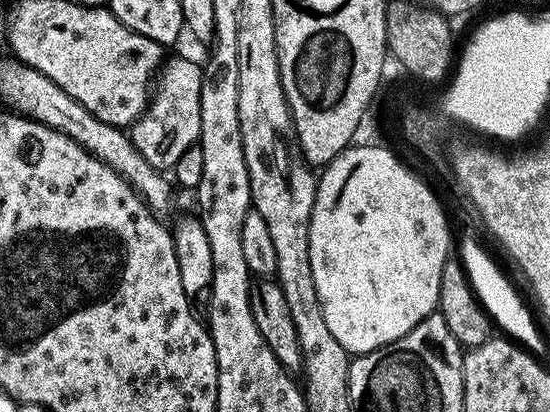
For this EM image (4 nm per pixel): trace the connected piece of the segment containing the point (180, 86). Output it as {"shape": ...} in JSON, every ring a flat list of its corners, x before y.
{"shape":[[172,57,163,62,154,81,144,114,130,126,130,138,137,153,150,167,159,171,175,170,178,159,200,140,202,127,202,69,188,57]]}

